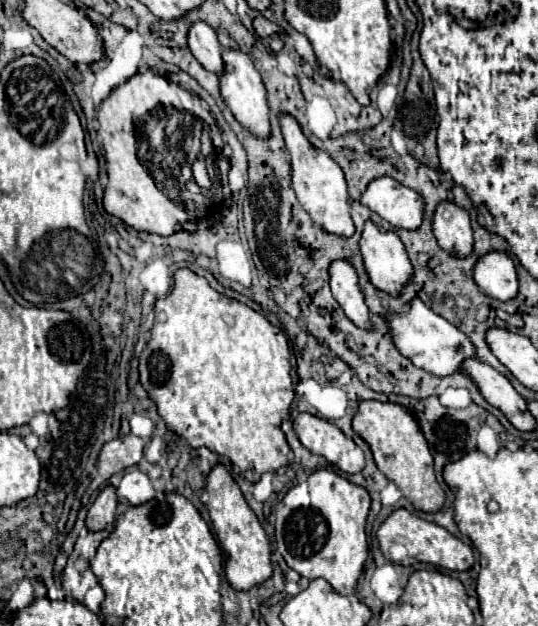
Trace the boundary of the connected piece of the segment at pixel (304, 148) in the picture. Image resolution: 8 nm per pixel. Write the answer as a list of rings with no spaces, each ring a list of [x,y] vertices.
[[[281,116],[281,132],[285,138],[285,146],[291,152],[291,168],[293,168],[293,190],[297,194],[297,200],[301,202],[303,210],[311,216],[313,224],[321,230],[351,238],[355,234],[355,224],[349,214],[349,192],[347,192],[347,180],[339,164],[323,150],[317,150],[309,138],[301,132],[301,126],[293,116]]]

